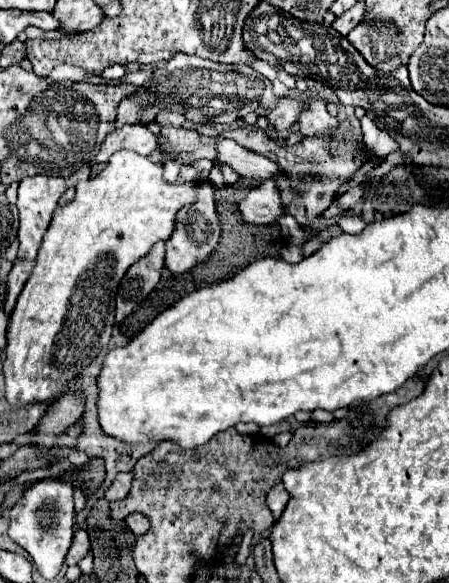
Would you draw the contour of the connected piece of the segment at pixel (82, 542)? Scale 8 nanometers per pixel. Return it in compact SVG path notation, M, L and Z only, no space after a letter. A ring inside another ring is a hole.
M79 528L79 530L75 532L73 544L71 544L71 548L69 548L69 552L67 552L67 558L65 558L67 566L77 564L87 552L89 552L89 536L87 536L87 530L81 530L81 528Z

